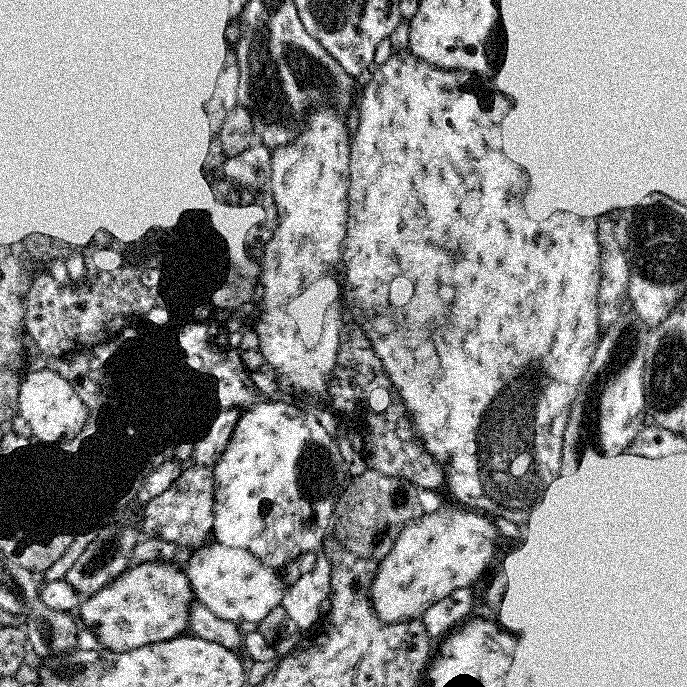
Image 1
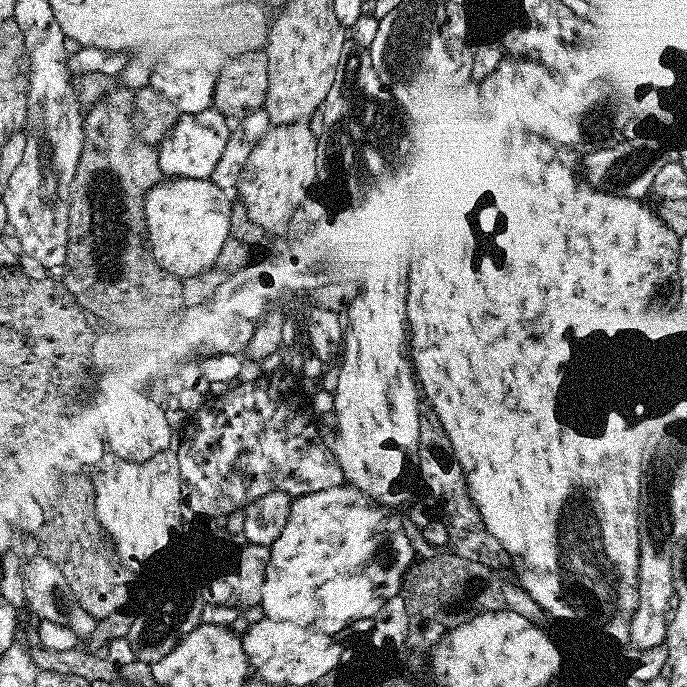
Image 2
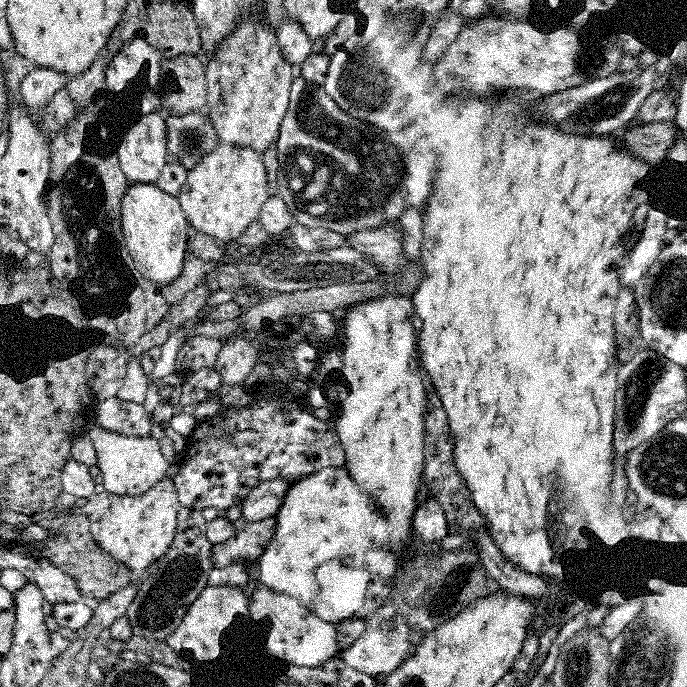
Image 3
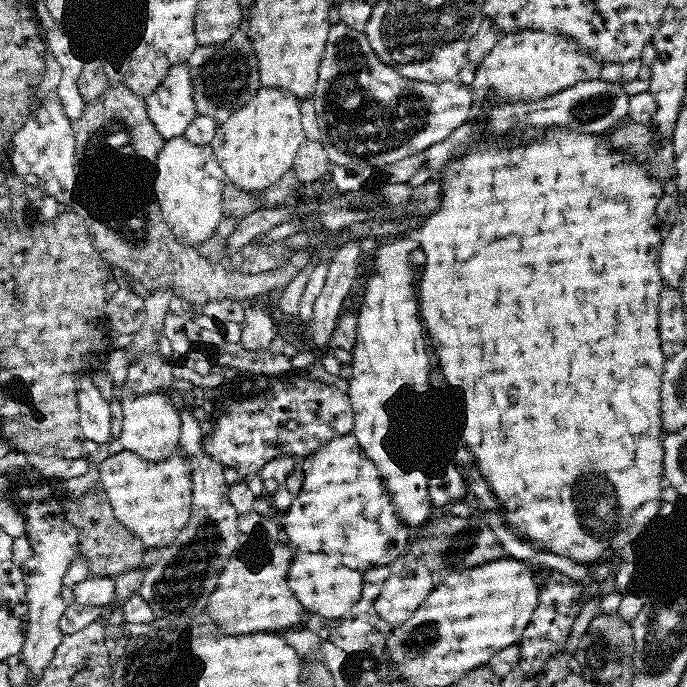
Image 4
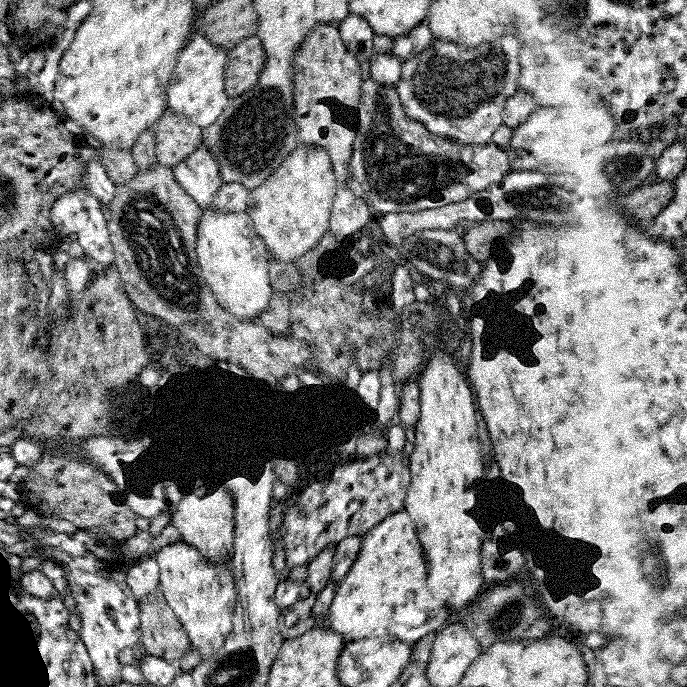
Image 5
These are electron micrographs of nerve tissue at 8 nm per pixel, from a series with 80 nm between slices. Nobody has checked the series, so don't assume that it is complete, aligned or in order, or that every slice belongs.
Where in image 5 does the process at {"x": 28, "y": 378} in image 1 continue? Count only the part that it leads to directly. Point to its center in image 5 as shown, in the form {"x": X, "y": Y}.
{"x": 206, "y": 516}

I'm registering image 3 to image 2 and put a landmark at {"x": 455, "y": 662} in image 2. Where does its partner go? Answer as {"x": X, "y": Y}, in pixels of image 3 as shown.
{"x": 446, "y": 662}

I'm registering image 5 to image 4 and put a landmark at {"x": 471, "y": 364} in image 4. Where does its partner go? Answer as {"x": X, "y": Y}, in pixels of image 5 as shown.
{"x": 520, "y": 422}

